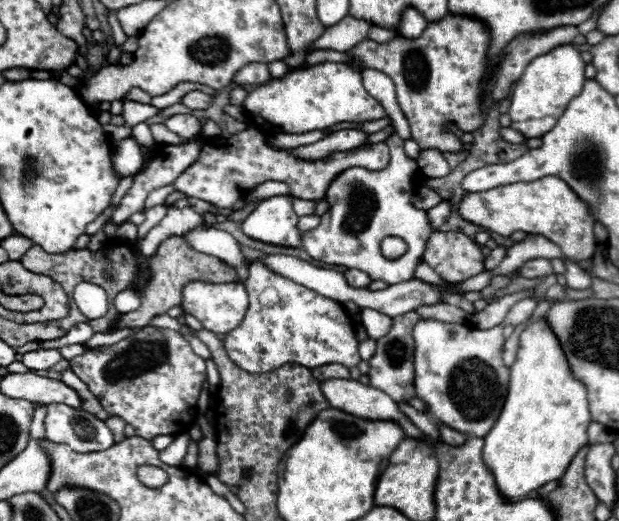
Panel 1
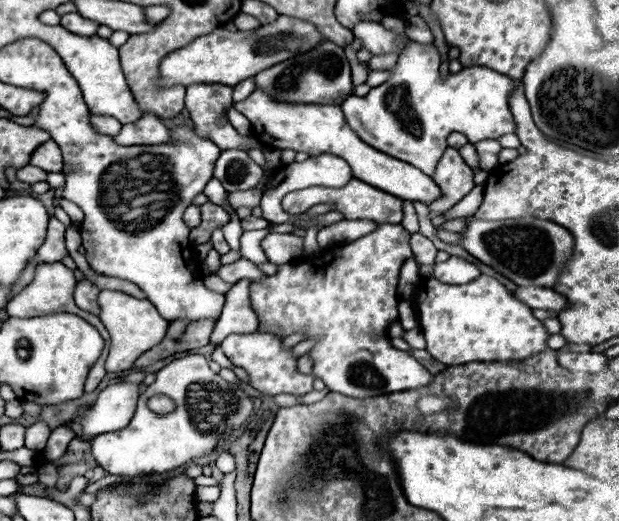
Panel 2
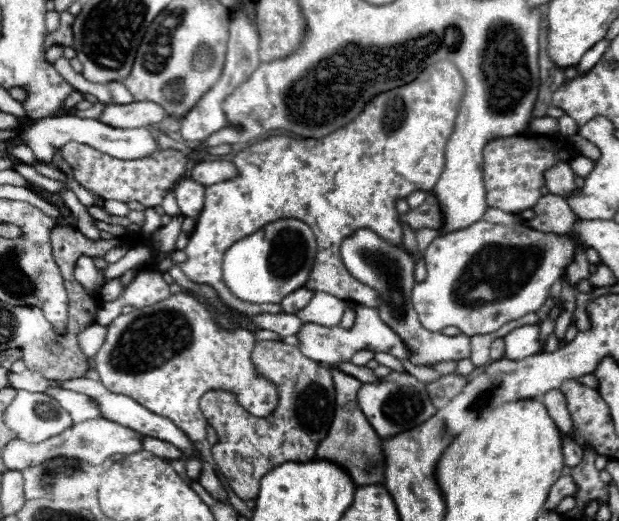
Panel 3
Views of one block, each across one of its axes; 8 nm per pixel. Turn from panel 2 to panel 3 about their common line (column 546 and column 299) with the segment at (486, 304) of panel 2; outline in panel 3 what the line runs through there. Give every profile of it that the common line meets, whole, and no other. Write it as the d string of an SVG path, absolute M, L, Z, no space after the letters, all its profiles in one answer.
M356 306L354 308L356 312L356 322L350 330L344 330L340 326L332 326L332 328L326 328L326 326L318 326L318 324L304 324L298 332L298 338L300 338L300 352L314 360L314 362L324 362L324 364L340 364L340 362L348 362L352 358L354 352L358 350L372 350L372 352L388 352L400 360L404 358L410 358L410 350L408 346L396 338L396 334L392 334L392 328L388 324L382 322L382 318L378 316L378 310L376 308L366 308L366 306Z

